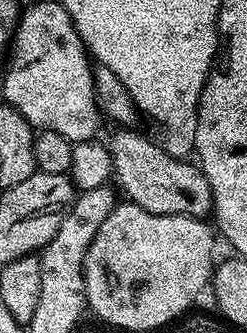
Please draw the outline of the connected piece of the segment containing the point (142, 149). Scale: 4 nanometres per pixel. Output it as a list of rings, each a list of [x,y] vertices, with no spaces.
[[[117,130],[107,140],[113,159],[115,184],[123,196],[125,191],[124,199],[151,214],[208,217],[213,210],[213,195],[200,167],[196,163],[185,164],[189,162],[170,156],[160,143],[148,140],[143,133],[137,131]]]

